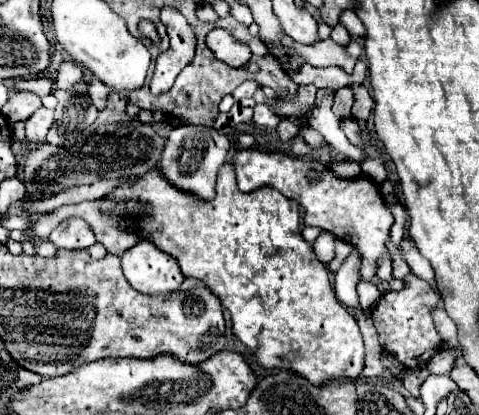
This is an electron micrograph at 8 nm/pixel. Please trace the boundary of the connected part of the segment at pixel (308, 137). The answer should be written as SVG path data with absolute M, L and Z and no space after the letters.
M309 126L301 128L299 136L301 136L301 138L303 138L307 144L311 144L311 146L321 146L321 144L323 144L323 136L321 136L317 130L309 128Z

